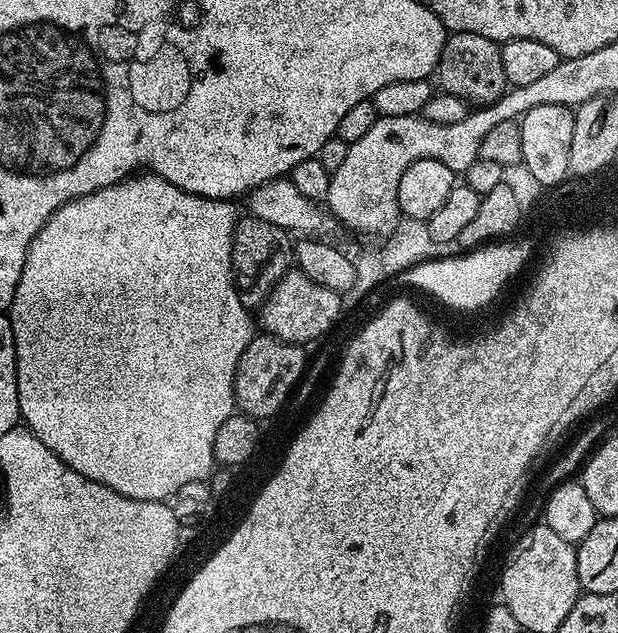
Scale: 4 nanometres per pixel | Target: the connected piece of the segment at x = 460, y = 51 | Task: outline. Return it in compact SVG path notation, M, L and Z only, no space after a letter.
M452 32L443 44L437 77L444 92L467 101L471 106L486 106L497 102L508 91L505 66L501 66L501 47L496 41L481 38L481 34Z

